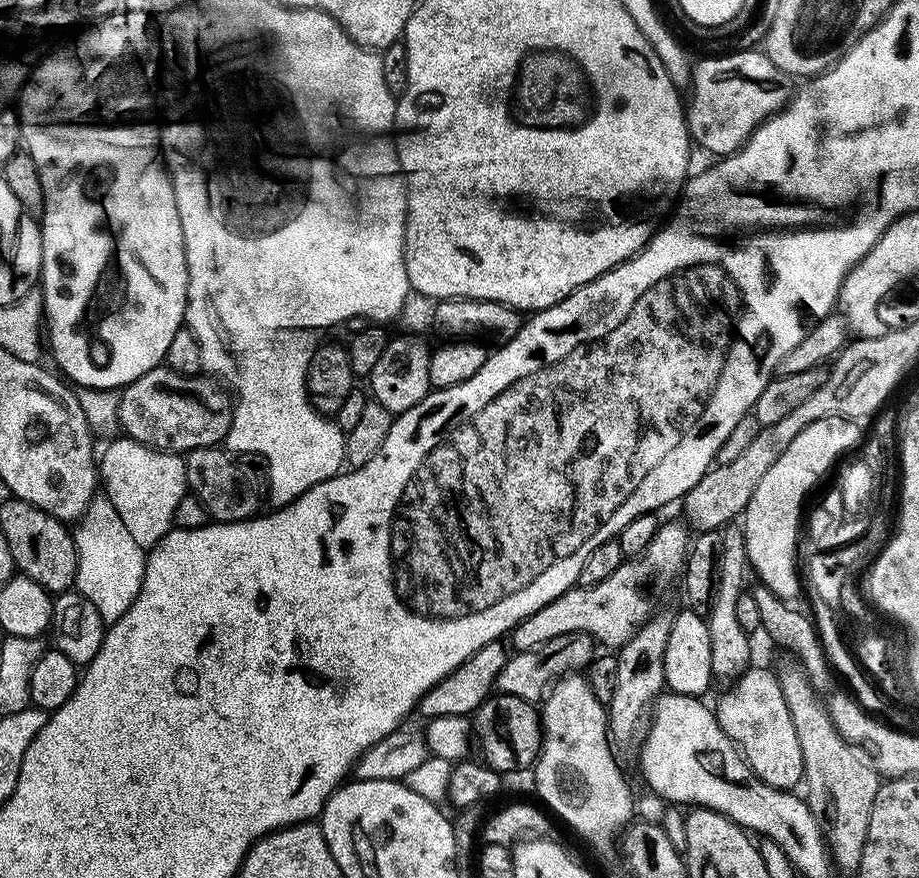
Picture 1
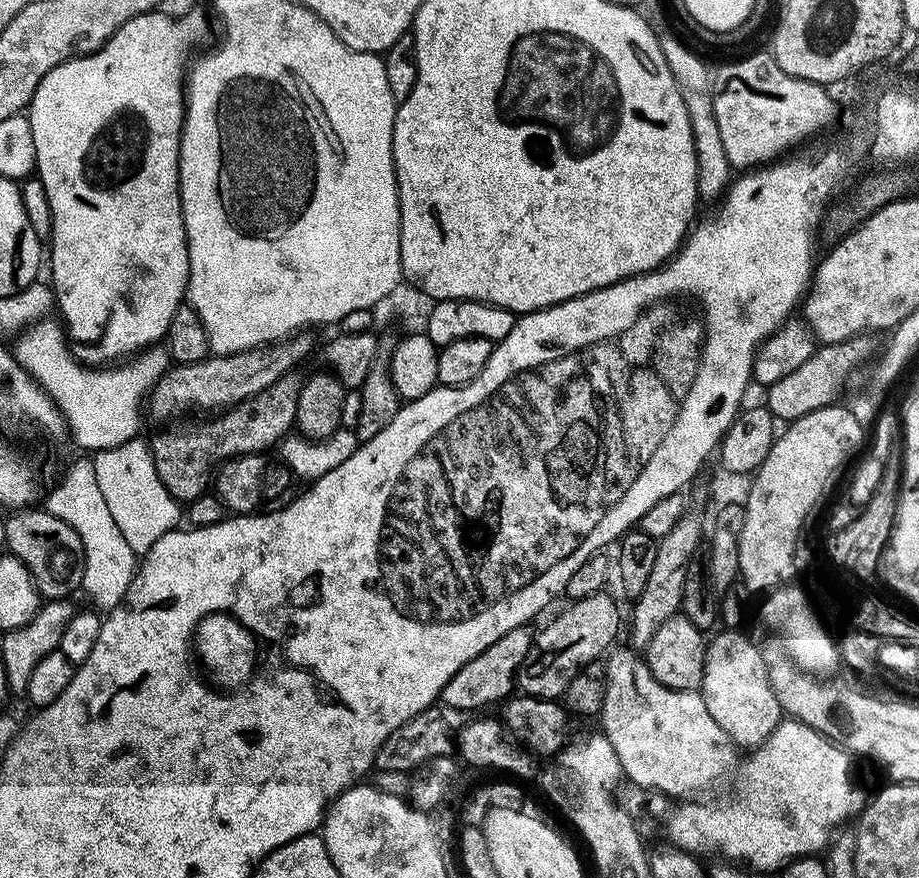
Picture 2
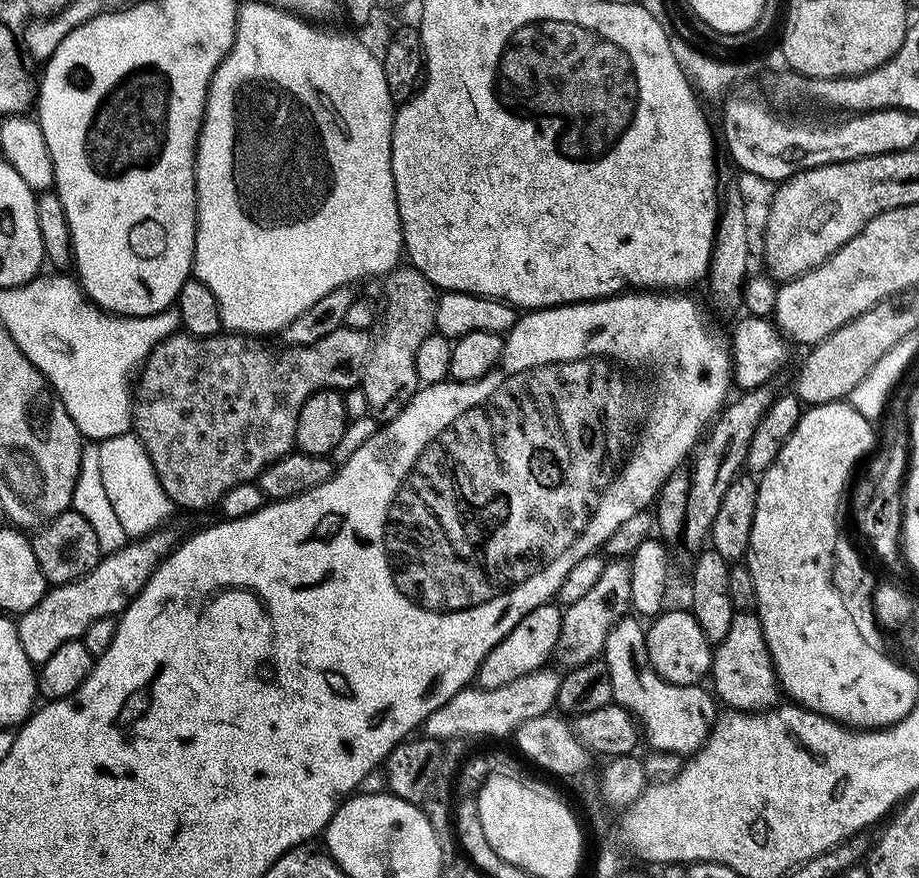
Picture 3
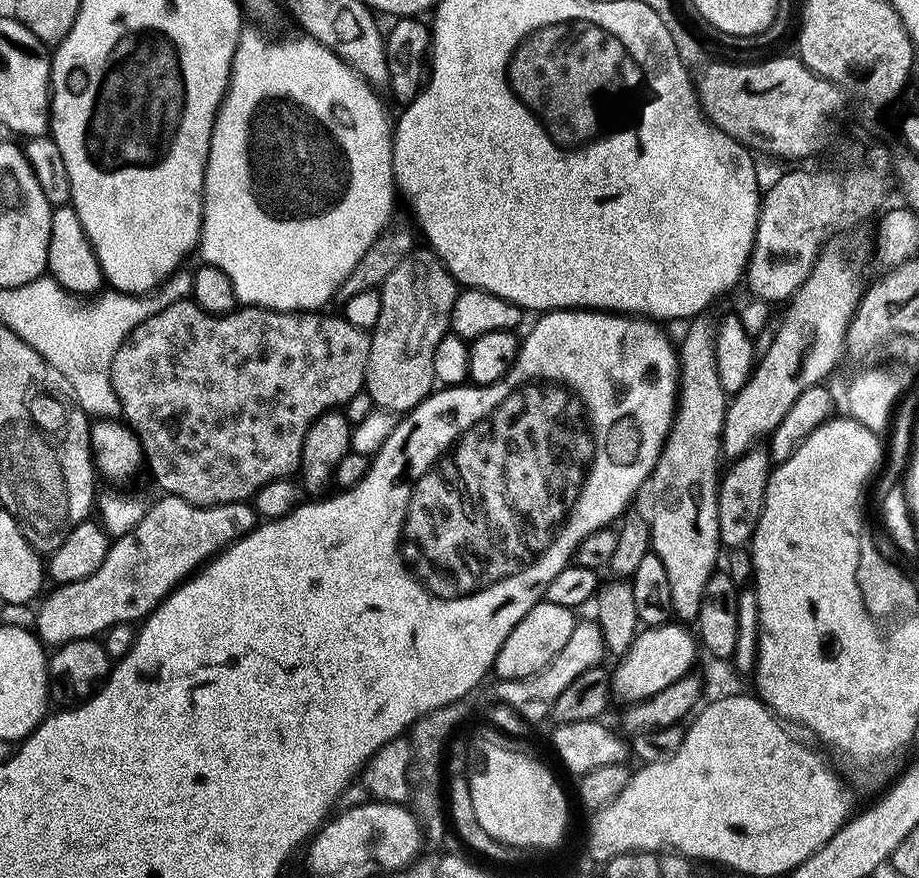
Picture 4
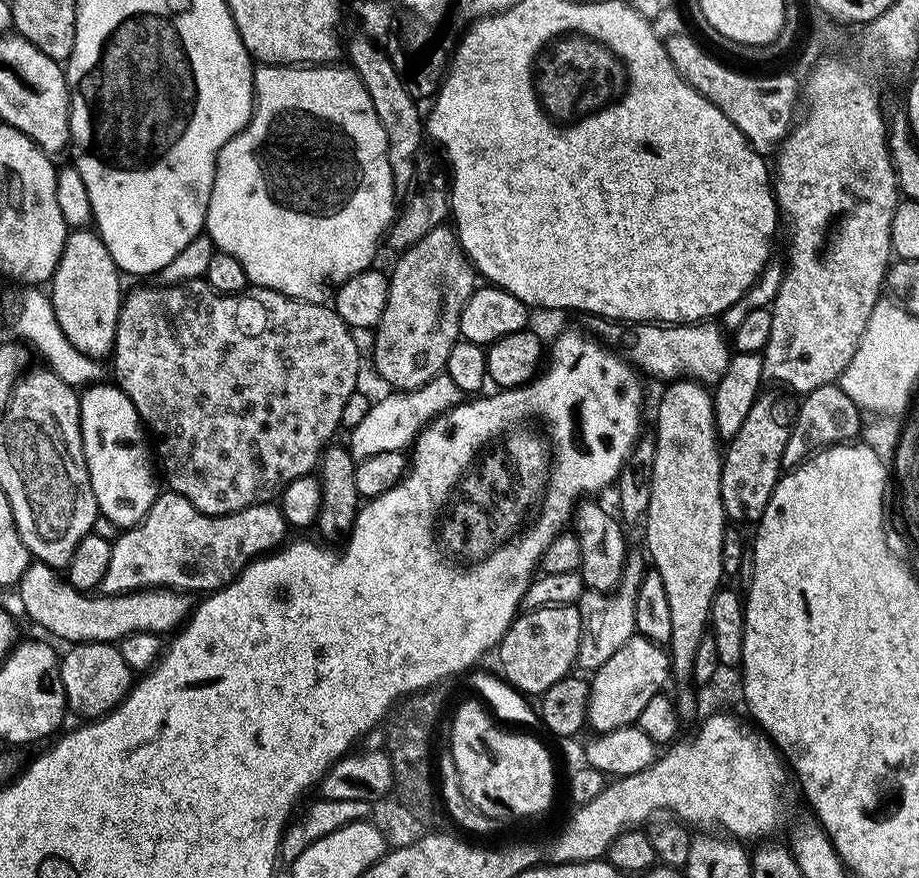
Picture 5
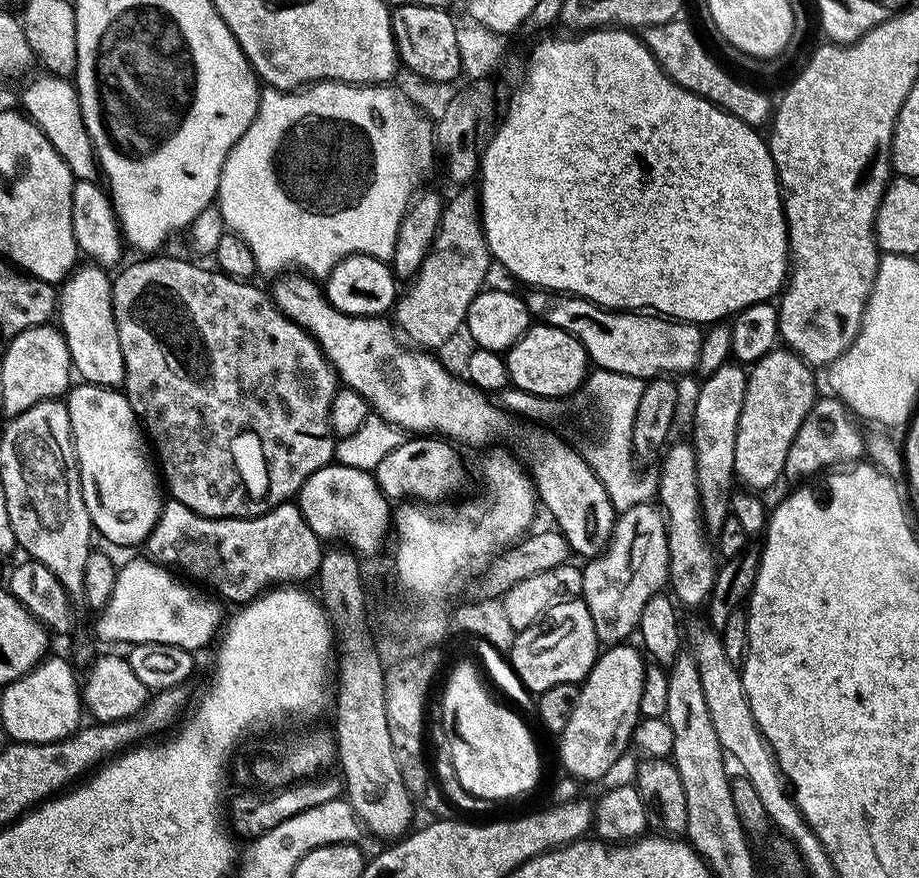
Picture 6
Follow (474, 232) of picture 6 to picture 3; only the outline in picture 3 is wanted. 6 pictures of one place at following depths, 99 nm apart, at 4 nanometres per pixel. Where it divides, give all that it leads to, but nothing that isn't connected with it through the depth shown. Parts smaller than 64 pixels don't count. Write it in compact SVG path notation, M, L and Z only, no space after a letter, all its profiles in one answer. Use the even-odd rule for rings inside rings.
M397 266L393 268L391 272L387 273L387 275L383 277L382 283L384 283L384 304L382 300L382 315L378 320L378 333L380 332L380 337L378 337L377 340L375 337L374 343L371 345L368 363L364 365L364 375L360 377L359 387L363 388L364 393L366 394L366 402L368 403L369 413L375 416L377 421L387 422L394 419L396 415L399 414L406 405L408 405L408 403L412 400L412 396L421 387L420 379L416 373L416 351L418 350L418 346L422 346L422 342L427 336L433 335L436 327L436 301L438 299L438 289L436 289L436 287L430 283L417 268L413 268L411 266Z

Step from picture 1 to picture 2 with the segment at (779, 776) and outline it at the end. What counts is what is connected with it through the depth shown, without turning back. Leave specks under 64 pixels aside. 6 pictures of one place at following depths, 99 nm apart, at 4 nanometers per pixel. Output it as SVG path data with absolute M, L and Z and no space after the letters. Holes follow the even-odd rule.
M720 630L716 634L713 640L707 641L704 649L704 673L698 691L706 702L706 710L710 710L714 717L714 722L726 730L728 737L737 746L744 750L759 748L762 742L766 742L766 738L770 738L782 719L782 709L774 694L774 686L770 684L761 645L756 645L744 630Z

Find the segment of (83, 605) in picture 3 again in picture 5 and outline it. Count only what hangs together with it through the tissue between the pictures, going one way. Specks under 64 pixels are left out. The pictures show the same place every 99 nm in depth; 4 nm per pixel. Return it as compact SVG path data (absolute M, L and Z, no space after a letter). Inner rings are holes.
M161 491L140 523L135 528L123 529L112 541L99 591L106 596L143 589L211 594L217 588L225 588L246 565L281 543L278 529L260 528L264 524L260 512L263 511L259 507L254 507L229 516L207 516L190 506L182 494Z

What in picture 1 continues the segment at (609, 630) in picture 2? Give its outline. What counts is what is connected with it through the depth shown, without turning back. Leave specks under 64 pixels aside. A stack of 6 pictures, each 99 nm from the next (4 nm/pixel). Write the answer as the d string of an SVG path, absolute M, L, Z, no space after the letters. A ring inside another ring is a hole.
M575 632L566 634L558 638L550 638L549 641L538 645L528 651L517 651L509 655L506 666L496 679L496 688L506 695L517 695L526 701L543 701L547 691L560 679L561 676L567 676L575 673L577 670L587 669L597 655L598 645L592 637L585 632Z

